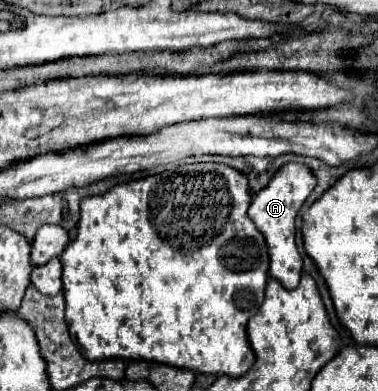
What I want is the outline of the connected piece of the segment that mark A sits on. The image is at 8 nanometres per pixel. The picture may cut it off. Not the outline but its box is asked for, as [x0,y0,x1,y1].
[248,163,316,289]

